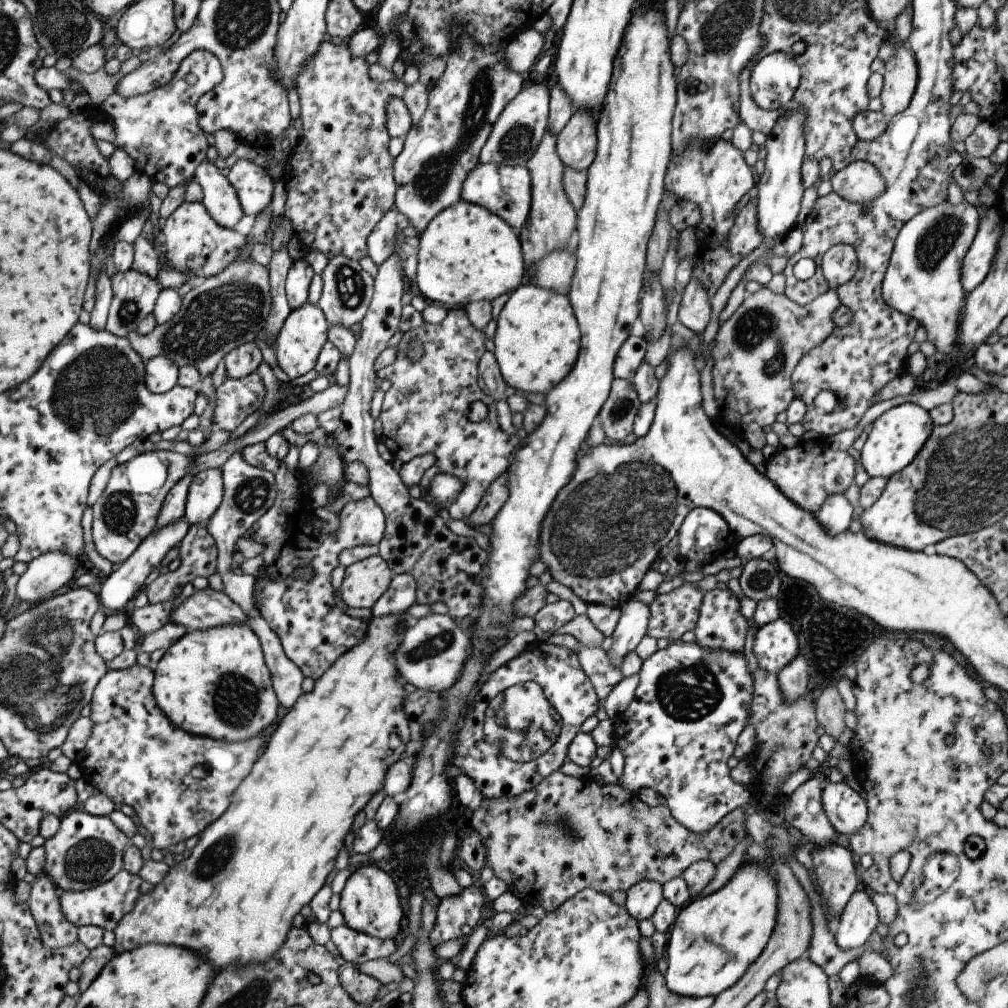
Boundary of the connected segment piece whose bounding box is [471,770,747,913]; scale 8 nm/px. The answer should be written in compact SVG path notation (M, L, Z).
M559 770L518 796L509 799L484 797L481 807L473 811L471 826L485 844L486 866L490 866L495 876L506 882L507 890L518 894L526 905L540 906L547 913L553 913L584 889L611 895L615 890L627 891L644 879L664 885L673 878L682 877L684 871L696 861L710 861L717 865L747 832L743 806L723 816L713 829L696 835L672 816L668 806L651 807L636 798L636 794L598 784L586 776L565 775Z

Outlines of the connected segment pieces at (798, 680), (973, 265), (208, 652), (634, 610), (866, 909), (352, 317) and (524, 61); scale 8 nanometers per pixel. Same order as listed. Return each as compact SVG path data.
M802 654L796 655L792 661L781 668L777 673L777 679L785 701L794 702L807 692L808 677L806 658Z
M991 206L986 217L979 222L979 229L961 266L961 283L967 293L972 292L990 270L1001 235L1001 224L995 206Z
M246 624L190 631L166 649L153 673L153 695L159 709L172 725L195 737L249 741L278 716L279 700L260 639Z
M632 596L625 605L620 606L621 615L612 634L612 649L607 654L610 662L620 665L623 658L634 651L638 643L647 635L650 620L649 605Z
M868 889L857 890L839 916L835 941L842 950L861 947L879 922L877 904Z
M342 255L329 259L321 275L323 289L317 305L322 309L329 328L330 325L340 324L349 329L354 324L360 323L365 317L373 297L375 278L362 270L358 261Z
M526 29L513 41L505 46L503 61L507 67L516 74L524 74L532 69L540 56L540 50L544 46L545 33L536 29Z

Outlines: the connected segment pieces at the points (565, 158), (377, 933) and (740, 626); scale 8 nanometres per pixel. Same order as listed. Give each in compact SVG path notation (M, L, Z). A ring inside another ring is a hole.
M578 109L557 134L556 150L565 167L575 171L590 168L596 154L596 120L590 109Z
M365 863L353 871L340 895L339 911L344 917L344 924L351 929L380 940L394 940L398 936L404 912L400 907L396 884L390 874L382 871L375 863Z
M729 588L712 589L705 593L699 606L699 617L693 630L694 642L710 650L726 649L730 652L743 652L747 627L748 621L740 613L739 598Z

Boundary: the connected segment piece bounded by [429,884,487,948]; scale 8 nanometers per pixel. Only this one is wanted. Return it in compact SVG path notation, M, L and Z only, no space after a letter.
M476 884L464 887L456 896L441 899L435 926L429 933L433 947L449 940L468 937L481 923L486 900L486 895Z

